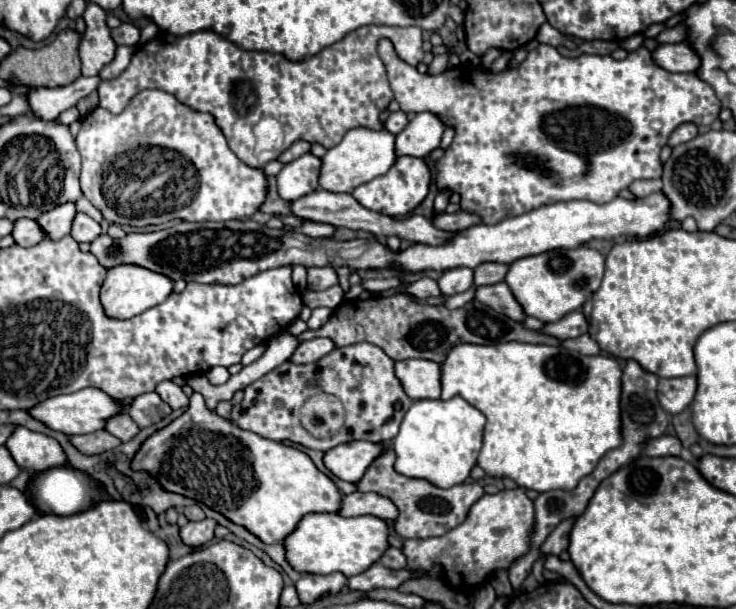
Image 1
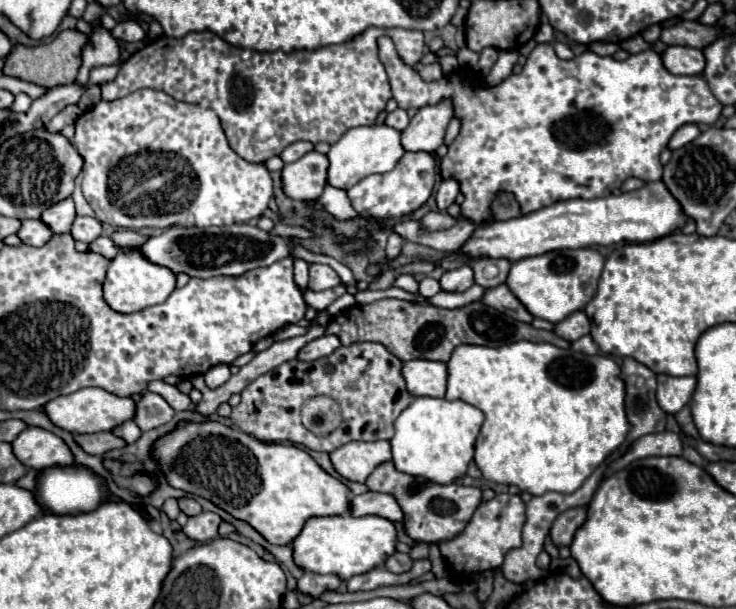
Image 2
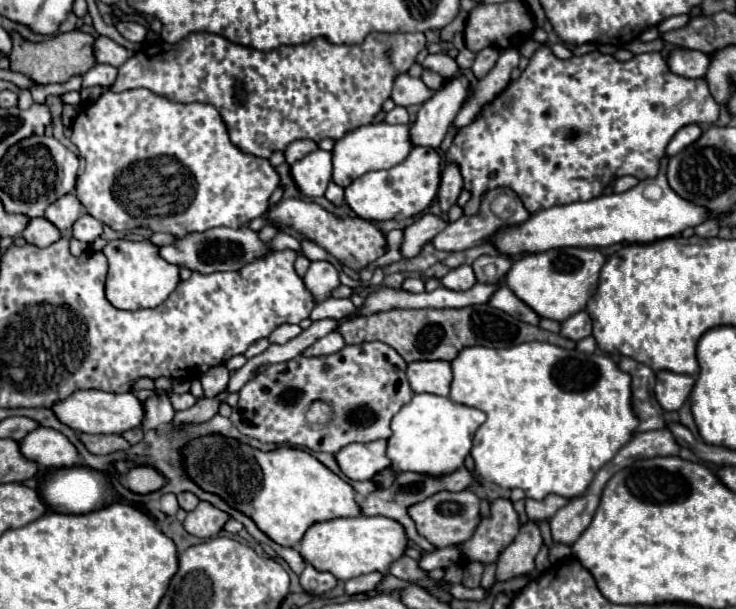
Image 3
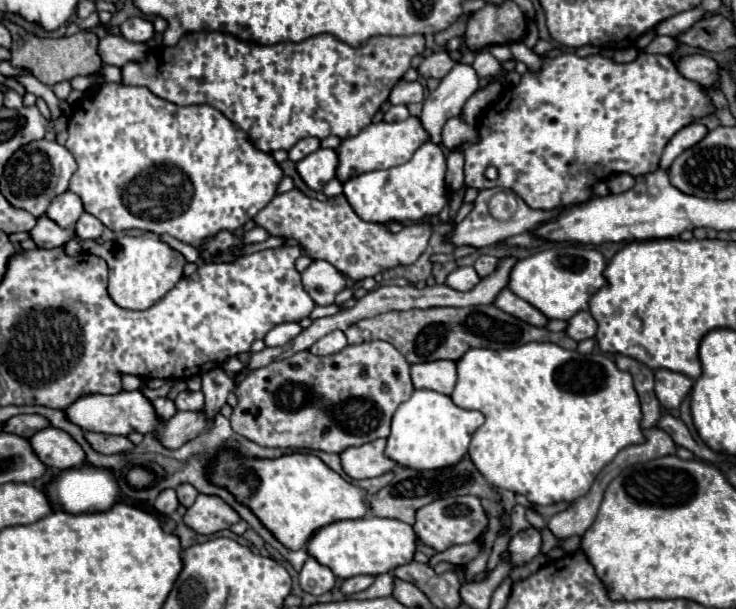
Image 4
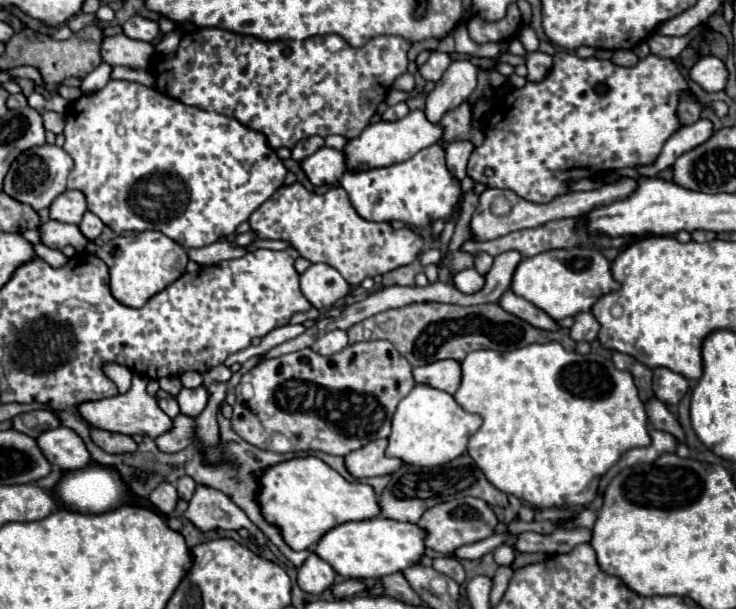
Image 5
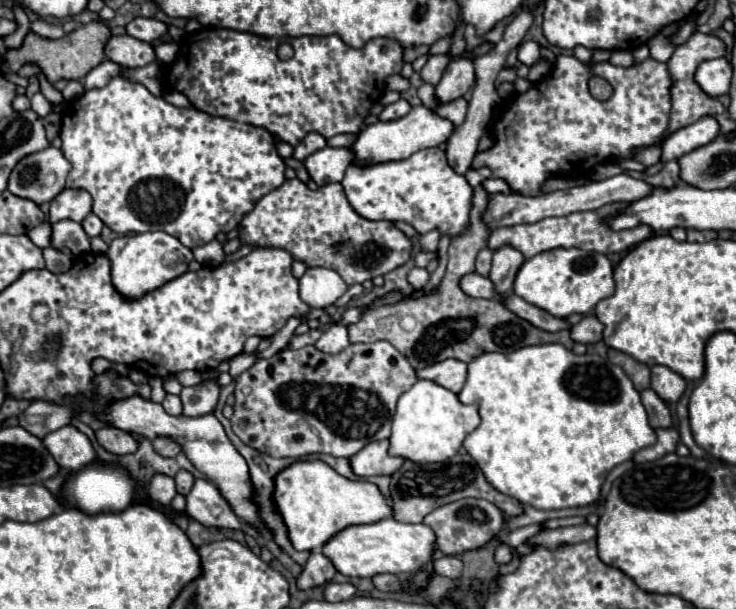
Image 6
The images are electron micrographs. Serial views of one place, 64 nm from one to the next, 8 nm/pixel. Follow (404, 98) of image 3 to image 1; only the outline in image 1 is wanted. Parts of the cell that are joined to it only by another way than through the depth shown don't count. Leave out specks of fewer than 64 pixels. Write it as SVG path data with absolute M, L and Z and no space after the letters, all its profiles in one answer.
M382 38L378 42L378 54L386 66L388 72L388 82L390 88L394 92L396 102L400 104L400 108L404 112L434 112L438 116L442 116L442 120L446 122L446 126L454 126L456 128L456 136L450 144L450 148L446 150L446 154L436 162L436 184L438 188L452 188L454 192L460 194L460 206L464 212L472 212L476 216L480 216L480 220L484 224L498 224L500 220L508 218L508 216L518 216L518 214L526 214L534 208L546 206L546 204L554 204L554 202L568 202L568 200L590 200L596 204L604 204L610 202L618 196L620 190L628 188L634 180L652 180L652 178L660 178L662 176L662 162L660 162L660 150L666 146L668 136L684 122L694 122L694 124L712 124L718 114L720 114L720 100L716 98L714 90L710 84L706 84L704 80L698 78L698 74L672 74L664 68L660 68L654 60L652 60L652 52L648 48L638 48L634 52L630 52L624 60L614 60L612 56L598 56L598 54L580 54L578 58L564 58L558 54L558 50L554 46L548 44L540 44L538 48L534 48L532 52L528 52L528 58L520 64L520 68L508 68L500 74L492 74L486 72L482 68L452 68L452 70L444 70L438 76L430 76L430 74L420 74L414 66L406 64L404 60L400 60L396 56L396 50L392 46L392 42L388 38Z

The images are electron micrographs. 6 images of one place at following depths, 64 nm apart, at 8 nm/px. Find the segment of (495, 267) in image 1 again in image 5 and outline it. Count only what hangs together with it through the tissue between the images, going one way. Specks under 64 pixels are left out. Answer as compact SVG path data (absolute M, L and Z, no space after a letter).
M480 252L480 254L476 254L476 260L474 260L474 268L484 276L490 268L492 268L492 262L494 262L494 258L490 256L490 254L486 254L486 252Z

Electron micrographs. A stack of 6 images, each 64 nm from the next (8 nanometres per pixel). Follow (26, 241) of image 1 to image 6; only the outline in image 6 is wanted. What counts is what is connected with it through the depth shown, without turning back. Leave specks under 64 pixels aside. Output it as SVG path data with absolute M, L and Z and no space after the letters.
M60 220L52 224L52 246L58 250L68 246L74 256L82 256L90 252L90 238L86 236L82 224L72 220Z

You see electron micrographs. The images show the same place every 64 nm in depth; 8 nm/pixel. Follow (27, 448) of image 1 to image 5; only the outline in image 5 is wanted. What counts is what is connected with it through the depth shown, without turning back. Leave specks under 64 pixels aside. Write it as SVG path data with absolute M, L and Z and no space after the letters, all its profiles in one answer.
M66 426L40 434L38 446L48 458L48 462L62 470L80 470L90 462L90 452L84 440Z

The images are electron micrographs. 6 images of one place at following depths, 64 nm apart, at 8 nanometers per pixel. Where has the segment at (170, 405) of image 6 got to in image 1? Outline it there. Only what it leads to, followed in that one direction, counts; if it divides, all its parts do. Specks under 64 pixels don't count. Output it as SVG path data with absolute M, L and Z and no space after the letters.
M146 392L140 394L128 408L130 418L140 426L152 426L156 422L160 422L162 418L166 418L172 412L172 408L156 394L156 392Z

